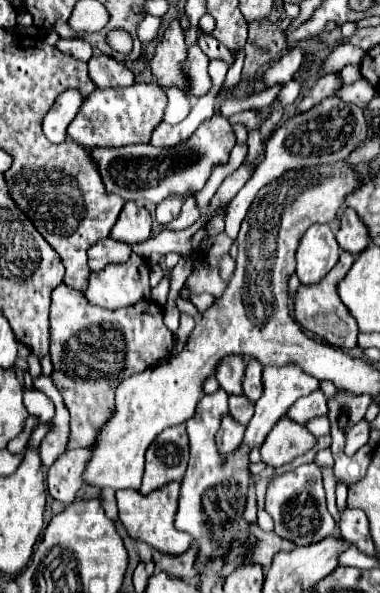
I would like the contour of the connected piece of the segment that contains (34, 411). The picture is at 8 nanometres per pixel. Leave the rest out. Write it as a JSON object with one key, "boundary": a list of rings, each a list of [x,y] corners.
{"boundary":[[[24,391],[24,405],[30,415],[36,415],[40,423],[48,421],[54,417],[54,403],[42,393],[42,391]]]}

